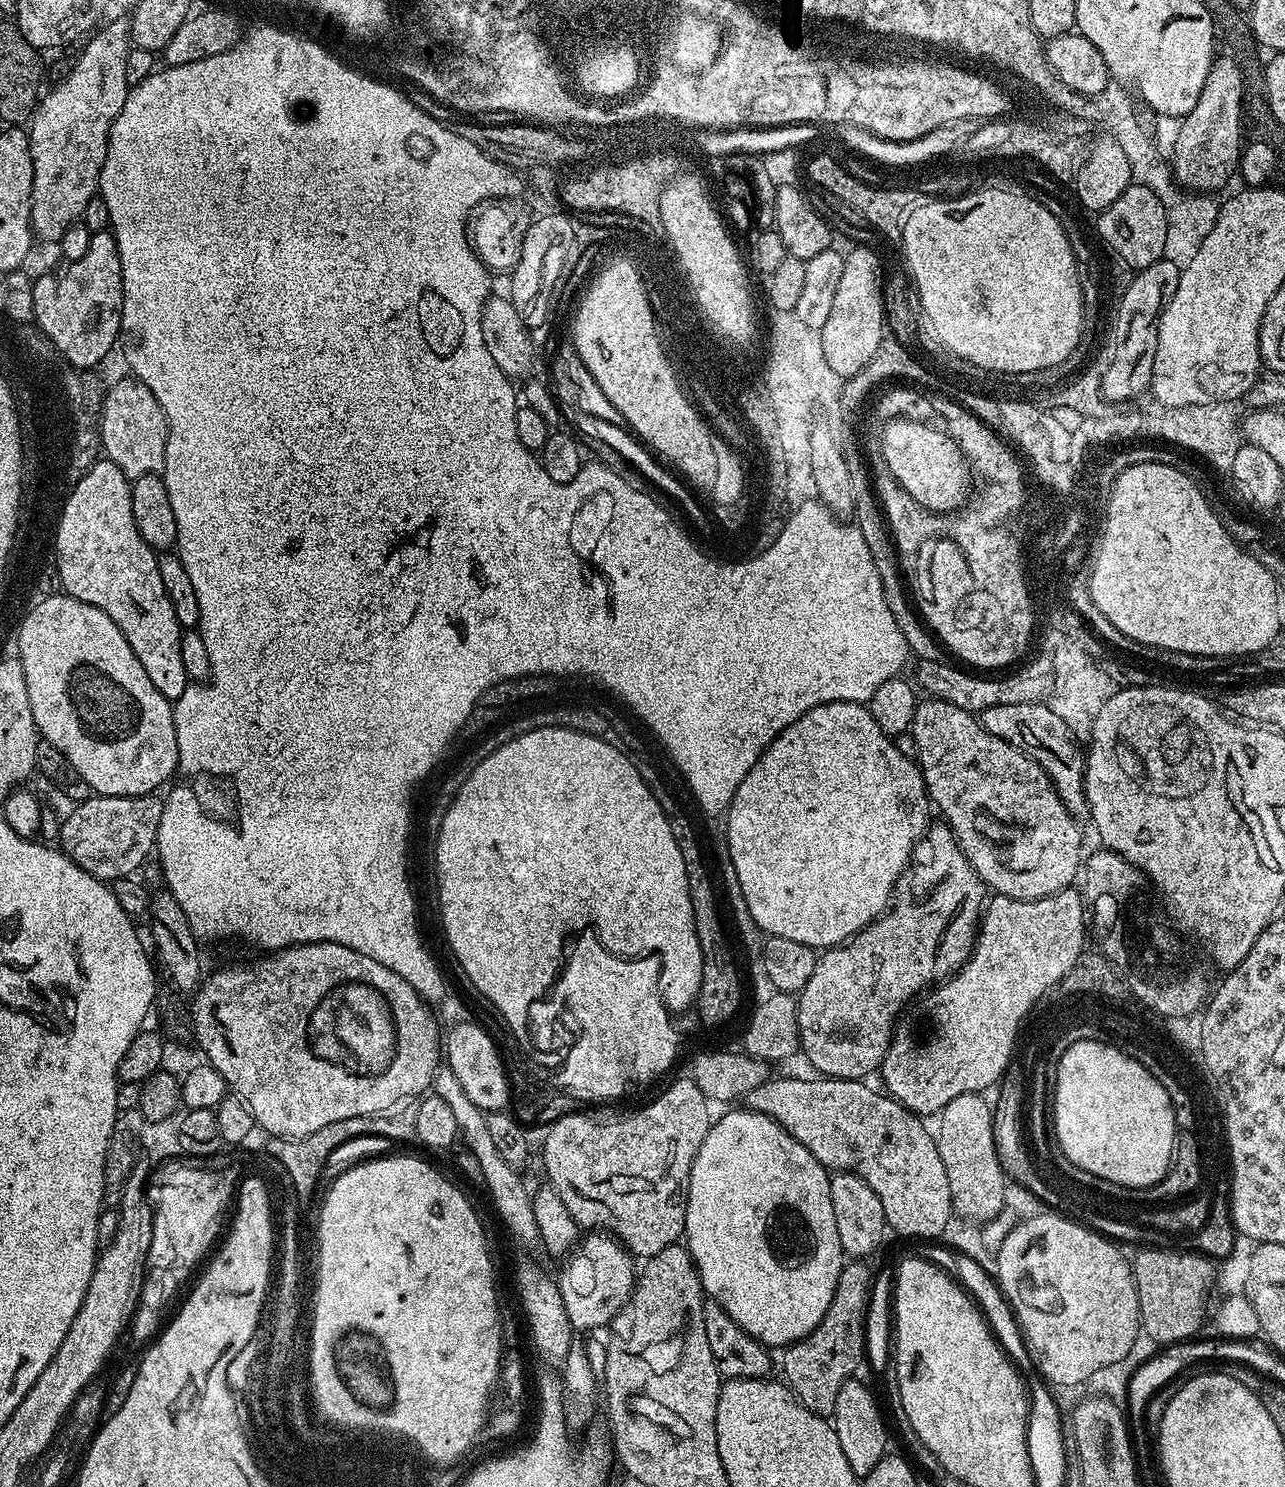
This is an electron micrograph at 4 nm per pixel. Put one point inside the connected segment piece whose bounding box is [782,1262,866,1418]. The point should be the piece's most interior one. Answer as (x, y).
(816, 1367)

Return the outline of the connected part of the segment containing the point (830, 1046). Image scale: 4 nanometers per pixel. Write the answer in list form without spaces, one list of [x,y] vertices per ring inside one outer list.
[[[937,822],[937,824],[933,823],[914,846],[911,863],[909,863],[904,873],[898,878],[896,888],[892,891],[890,907],[885,911],[884,915],[872,921],[871,924],[867,924],[867,926],[864,927],[859,934],[852,937],[851,940],[843,944],[837,944],[835,948],[821,951],[816,965],[814,966],[814,974],[810,974],[810,982],[806,982],[806,986],[798,993],[796,1009],[798,1010],[800,1052],[802,1056],[805,1056],[805,1058],[820,1071],[817,1073],[819,1073],[821,1077],[835,1078],[837,1080],[864,1080],[868,1078],[871,1072],[873,1075],[873,1073],[879,1069],[880,1063],[884,1060],[884,1055],[888,1049],[888,1043],[892,1040],[894,1025],[897,1023],[901,1013],[905,1011],[909,1001],[921,990],[931,989],[933,986],[941,983],[945,977],[959,970],[963,964],[968,961],[969,956],[972,954],[972,945],[976,943],[978,925],[982,919],[982,913],[985,907],[985,886],[978,878],[978,874],[970,866],[970,862],[965,858],[959,842],[956,841],[956,835],[953,834],[951,828],[949,828],[947,824],[943,822]]]

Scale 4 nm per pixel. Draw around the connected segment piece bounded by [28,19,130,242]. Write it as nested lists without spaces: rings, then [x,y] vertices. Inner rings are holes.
[[[112,20],[108,25],[106,24],[97,27],[87,37],[88,45],[81,50],[76,65],[69,70],[65,80],[61,79],[57,83],[56,92],[44,102],[39,116],[36,117],[35,136],[28,137],[32,144],[34,168],[32,231],[37,241],[59,242],[68,227],[83,217],[86,202],[90,202],[90,198],[97,195],[100,186],[100,171],[106,162],[110,126],[114,118],[118,118],[130,87],[126,82],[126,58],[130,47],[129,21]]]

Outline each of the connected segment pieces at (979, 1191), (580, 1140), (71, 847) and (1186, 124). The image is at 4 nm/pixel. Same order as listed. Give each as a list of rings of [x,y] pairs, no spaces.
[[[978,1092],[958,1094],[958,1098],[944,1107],[939,1117],[940,1129],[934,1132],[942,1166],[946,1166],[946,1178],[950,1178],[953,1213],[961,1220],[973,1222],[992,1220],[1006,1207],[1006,1177],[994,1150],[993,1105],[987,1104],[984,1098]]]
[[[691,1078],[676,1080],[657,1100],[621,1120],[595,1120],[573,1114],[547,1125],[544,1136],[544,1172],[574,1222],[584,1230],[599,1230],[615,1236],[633,1257],[647,1258],[666,1250],[683,1237],[690,1170],[698,1146],[710,1127],[710,1101]]]
[[[91,795],[81,801],[60,828],[59,845],[72,861],[92,877],[105,882],[126,878],[130,868],[136,868],[148,844],[156,843],[158,830],[158,800],[128,802],[128,797],[117,800],[115,796]]]
[[[1222,54],[1213,59],[1210,74],[1206,74],[1206,86],[1194,102],[1194,110],[1183,119],[1183,134],[1173,147],[1170,163],[1173,177],[1181,189],[1196,194],[1212,194],[1237,171],[1242,151],[1240,115],[1244,112],[1245,69],[1236,65],[1233,56]]]

